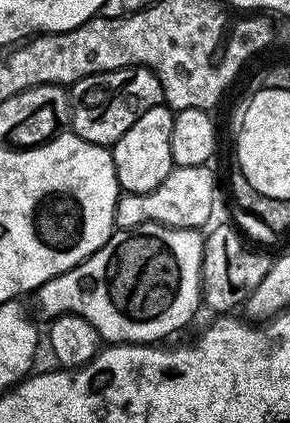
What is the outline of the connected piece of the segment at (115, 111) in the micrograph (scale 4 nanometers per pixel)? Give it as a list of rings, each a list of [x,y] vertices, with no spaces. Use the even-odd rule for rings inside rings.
[[[140,65],[105,71],[76,81],[69,89],[70,132],[94,145],[113,147],[153,107],[164,104],[161,83],[152,69]]]

